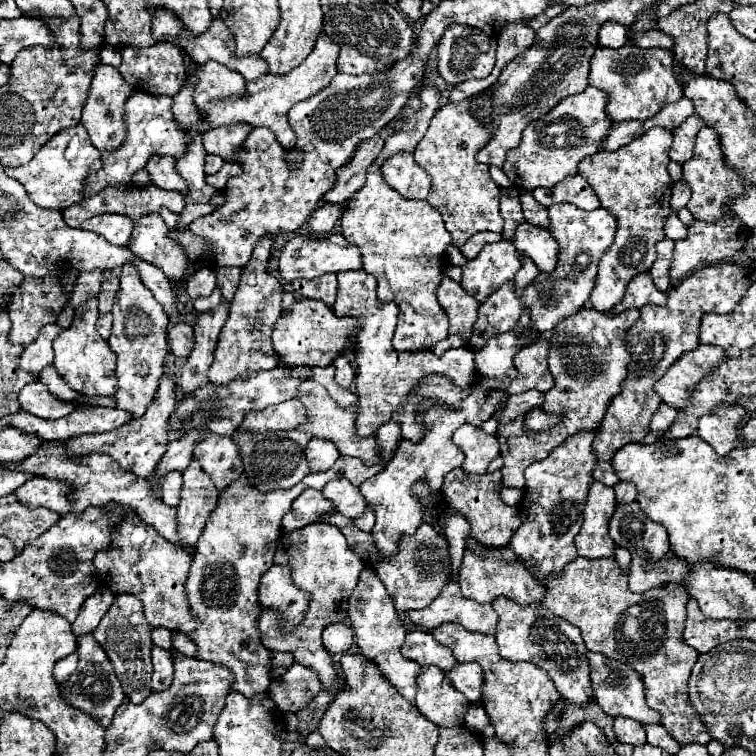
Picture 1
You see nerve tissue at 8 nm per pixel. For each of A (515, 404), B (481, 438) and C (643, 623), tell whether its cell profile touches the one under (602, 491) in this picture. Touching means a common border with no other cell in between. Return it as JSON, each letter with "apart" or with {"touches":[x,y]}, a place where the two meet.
{"A":"apart","B":"apart","C":{"touches":[595,559]}}

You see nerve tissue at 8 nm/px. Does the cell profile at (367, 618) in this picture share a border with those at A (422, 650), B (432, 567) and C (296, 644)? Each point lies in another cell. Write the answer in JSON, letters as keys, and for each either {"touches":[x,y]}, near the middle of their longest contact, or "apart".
{"A":{"touches":[404,655]},"B":{"touches":[384,587]},"C":{"touches":[351,594]}}

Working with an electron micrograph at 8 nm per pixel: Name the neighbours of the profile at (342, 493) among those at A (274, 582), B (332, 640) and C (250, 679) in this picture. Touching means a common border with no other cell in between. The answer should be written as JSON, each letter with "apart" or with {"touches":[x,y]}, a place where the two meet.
{"A":"apart","B":"apart","C":{"touches":[340,478]}}

